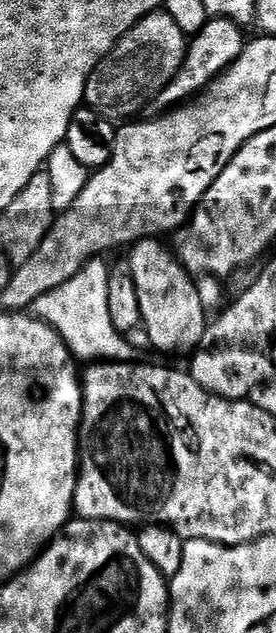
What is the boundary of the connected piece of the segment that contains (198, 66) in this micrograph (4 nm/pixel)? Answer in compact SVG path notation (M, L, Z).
M209 17L208 23L197 34L191 35L182 68L172 77L170 84L166 84L164 91L152 99L151 109L164 112L175 108L199 95L204 87L224 73L230 63L238 60L238 56L244 51L246 37L240 30L243 30L241 23L235 22L233 18Z

